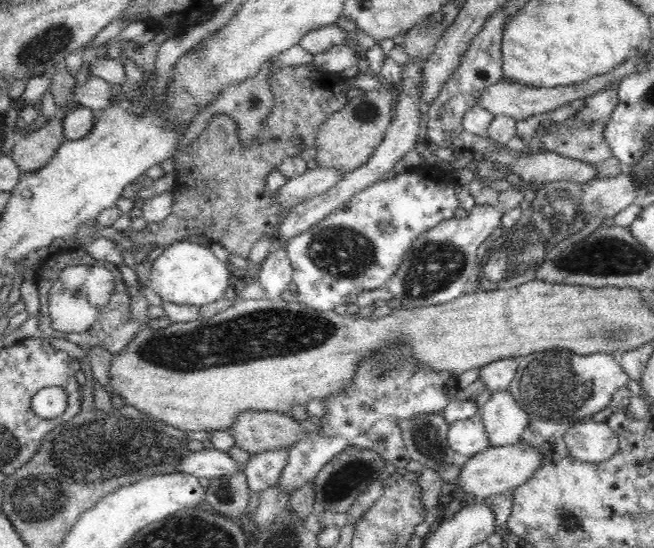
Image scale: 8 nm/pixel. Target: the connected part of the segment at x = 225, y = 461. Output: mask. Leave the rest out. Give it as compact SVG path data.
M217 449L194 452L191 456L183 459L178 473L195 476L195 478L216 479L219 476L232 476L240 472L239 464L229 452L223 452Z

